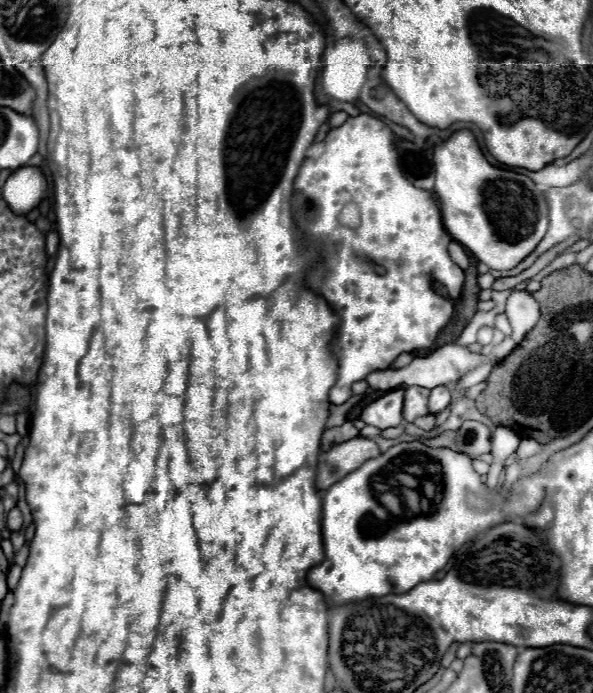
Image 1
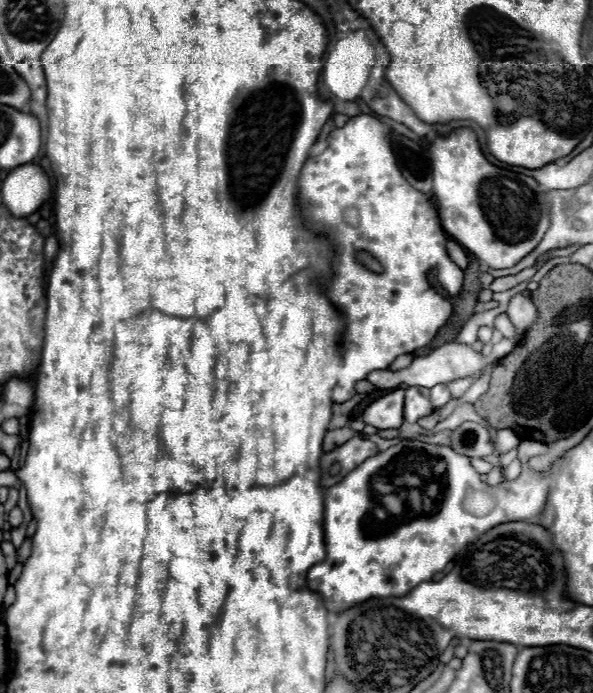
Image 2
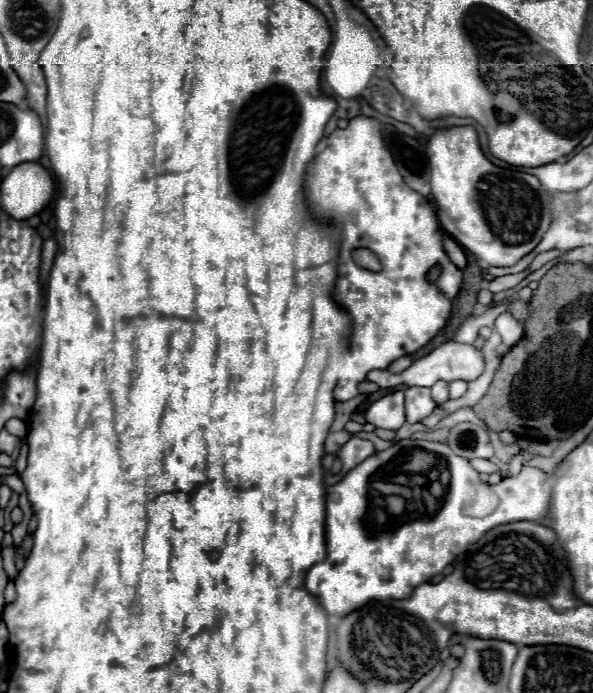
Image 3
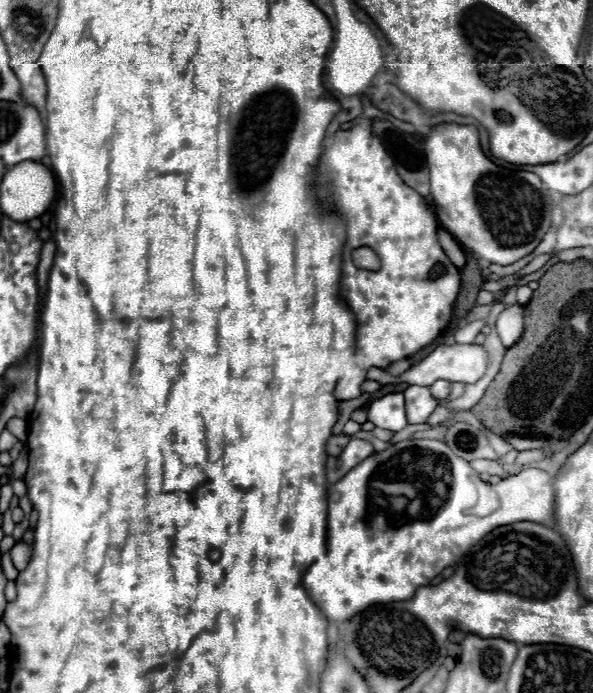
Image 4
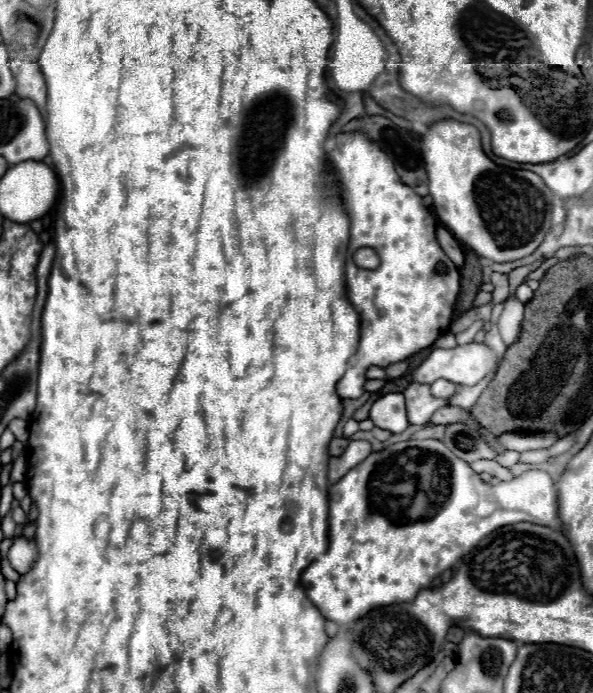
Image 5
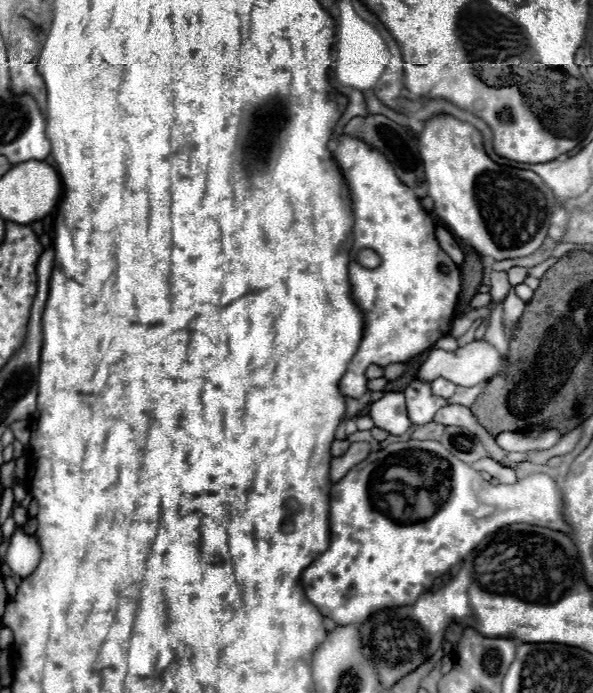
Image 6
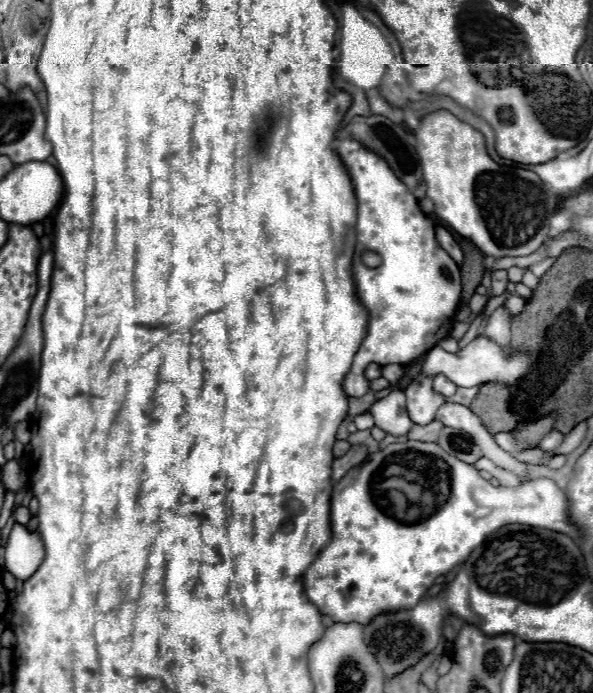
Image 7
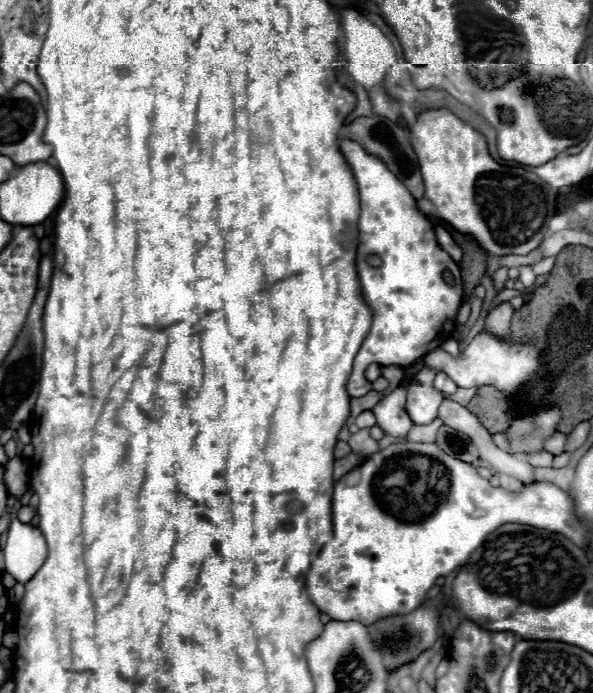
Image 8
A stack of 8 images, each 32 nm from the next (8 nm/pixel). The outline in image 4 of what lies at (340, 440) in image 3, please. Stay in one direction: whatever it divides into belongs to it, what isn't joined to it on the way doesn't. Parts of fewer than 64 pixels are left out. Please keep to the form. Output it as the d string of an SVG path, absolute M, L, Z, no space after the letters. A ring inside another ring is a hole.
M344 432L342 434L332 434L326 442L326 452L330 456L338 456L342 452L342 448L348 444L348 440L350 440L350 436L346 436Z

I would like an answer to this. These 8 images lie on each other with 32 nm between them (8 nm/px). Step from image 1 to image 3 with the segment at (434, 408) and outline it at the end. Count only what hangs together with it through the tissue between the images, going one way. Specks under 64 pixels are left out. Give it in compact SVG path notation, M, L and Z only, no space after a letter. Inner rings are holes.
M446 382L434 384L430 390L432 390L432 400L436 402L436 406L442 406L448 400L448 384Z

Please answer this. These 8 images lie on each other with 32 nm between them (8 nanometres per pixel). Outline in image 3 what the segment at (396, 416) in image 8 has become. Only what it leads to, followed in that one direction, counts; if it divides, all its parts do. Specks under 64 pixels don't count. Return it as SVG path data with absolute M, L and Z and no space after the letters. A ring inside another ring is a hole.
M398 390L394 394L388 394L368 406L364 412L366 422L374 424L376 428L384 430L398 430L406 422L404 416L404 392Z

